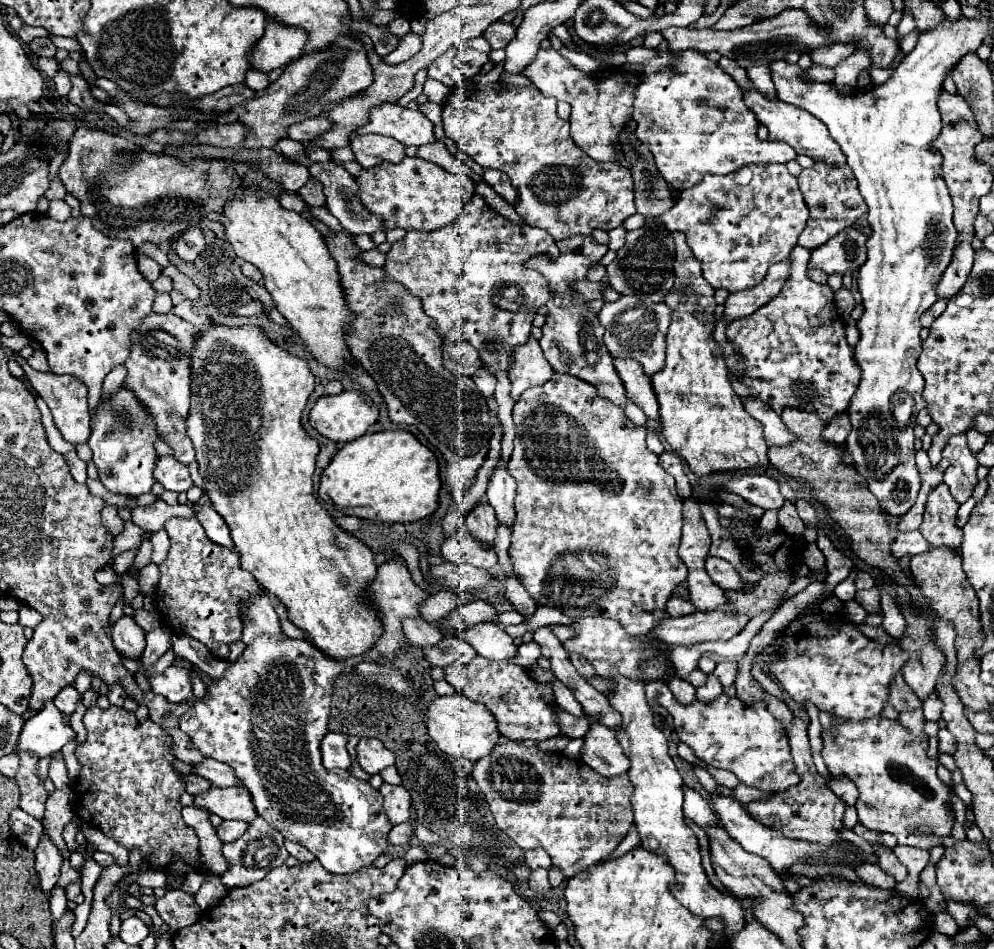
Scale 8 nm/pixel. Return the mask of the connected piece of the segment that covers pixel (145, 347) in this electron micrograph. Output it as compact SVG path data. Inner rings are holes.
M151 313L141 325L133 331L133 347L129 353L125 387L133 389L147 411L155 417L157 431L167 445L173 449L173 457L181 463L191 463L195 459L195 449L191 439L185 433L185 419L189 413L189 359L193 353L193 341L197 337L197 329L173 315L173 313Z

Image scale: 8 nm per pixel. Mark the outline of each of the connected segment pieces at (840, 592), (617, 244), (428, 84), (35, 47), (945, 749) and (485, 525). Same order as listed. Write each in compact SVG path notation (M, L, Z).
M858 568L853 569L849 577L847 577L843 583L839 583L839 585L835 587L835 591L833 591L833 595L839 597L843 603L845 603L845 601L851 601L851 599L855 597L855 591L857 591L857 589L855 589L854 580L858 571Z
M617 227L617 229L609 231L609 249L613 249L613 251L621 249L623 247L623 241L625 241L625 233L627 231L623 227Z
M431 77L425 81L425 87L423 87L423 93L429 97L429 101L433 101L437 105L443 105L445 97L449 97L451 91L453 91L451 87L447 87L445 83L441 83L437 79L431 79Z
M39 37L39 39L33 39L29 43L31 51L39 57L47 57L47 59L55 59L55 53L57 53L57 47L55 43L49 39L49 37Z
M941 729L941 731L939 731L939 751L941 751L941 753L947 753L947 755L953 755L955 749L957 749L955 737L953 737L947 729Z
M477 503L465 517L467 529L469 533L483 541L483 543L491 543L495 539L495 527L497 527L497 519L493 513L493 507L489 503Z

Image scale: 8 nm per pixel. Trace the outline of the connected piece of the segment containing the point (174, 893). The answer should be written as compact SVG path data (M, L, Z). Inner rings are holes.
M181 889L165 891L165 895L157 899L155 909L173 933L197 923L197 917L201 913L199 905L195 903L195 897L181 891Z

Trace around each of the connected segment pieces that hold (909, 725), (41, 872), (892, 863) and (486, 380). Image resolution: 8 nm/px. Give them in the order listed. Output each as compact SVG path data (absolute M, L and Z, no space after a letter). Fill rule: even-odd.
M918 708L917 711L899 713L899 723L901 723L913 737L921 737L921 735L923 735L923 727L925 727L925 717L923 717L922 708Z
M43 833L43 839L41 839L39 847L35 849L35 861L37 861L35 869L37 869L37 875L39 875L41 891L43 891L45 897L49 899L53 887L55 887L57 881L59 881L63 859L61 859L57 847L49 841L49 837L47 837L45 833Z
M857 823L857 825L853 827L853 831L863 837L863 839L869 841L869 845L873 847L873 851L875 851L877 857L879 857L879 867L881 867L887 875L891 875L891 877L897 879L897 881L903 881L903 879L907 877L907 869L899 863L899 859L895 857L893 849L887 847L887 845L881 841L881 835L883 835L883 833L871 831L871 829L867 829L865 825L861 825L861 823Z
M479 369L475 375L473 375L473 381L477 383L479 391L485 395L485 397L493 397L495 393L495 387L497 387L497 379L487 371L487 369Z

